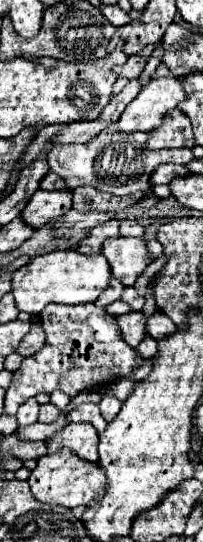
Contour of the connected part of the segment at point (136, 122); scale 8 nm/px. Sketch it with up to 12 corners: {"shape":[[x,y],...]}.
{"shape":[[174,76],[150,80],[118,120],[122,134],[156,130],[186,92]]}

